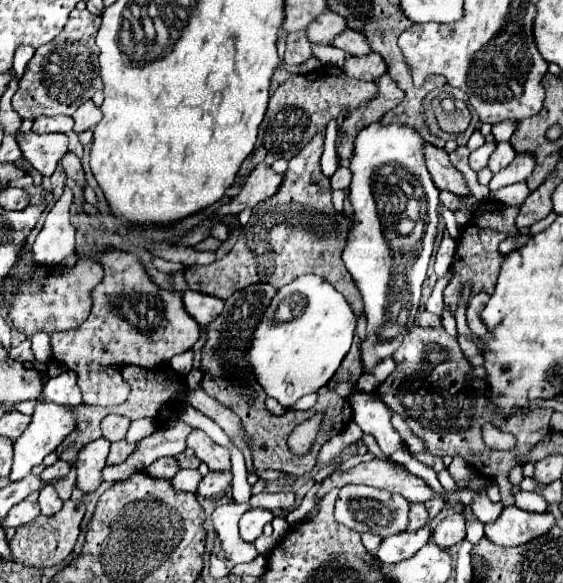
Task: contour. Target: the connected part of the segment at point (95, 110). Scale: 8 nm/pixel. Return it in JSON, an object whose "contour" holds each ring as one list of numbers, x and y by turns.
{"contour":[[86,101,84,105,80,105,76,109,76,113,72,115,76,125,74,125,74,131,76,133,82,133,86,129,94,129,98,125,98,121,102,119,102,111,98,105,94,105,94,101]]}

